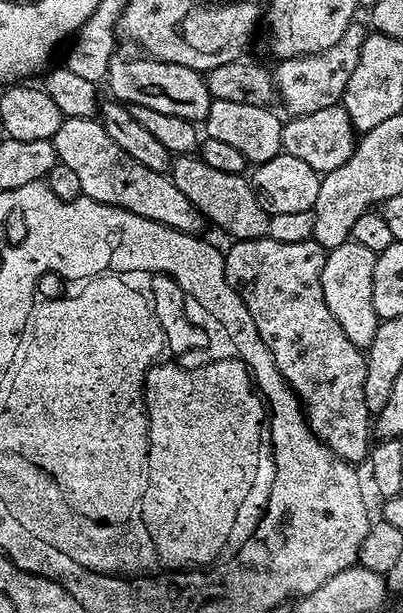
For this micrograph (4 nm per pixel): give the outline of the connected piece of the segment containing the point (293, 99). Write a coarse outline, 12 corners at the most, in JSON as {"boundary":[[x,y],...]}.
{"boundary":[[354,21],[330,49],[275,64],[289,116],[343,100],[366,28]]}

